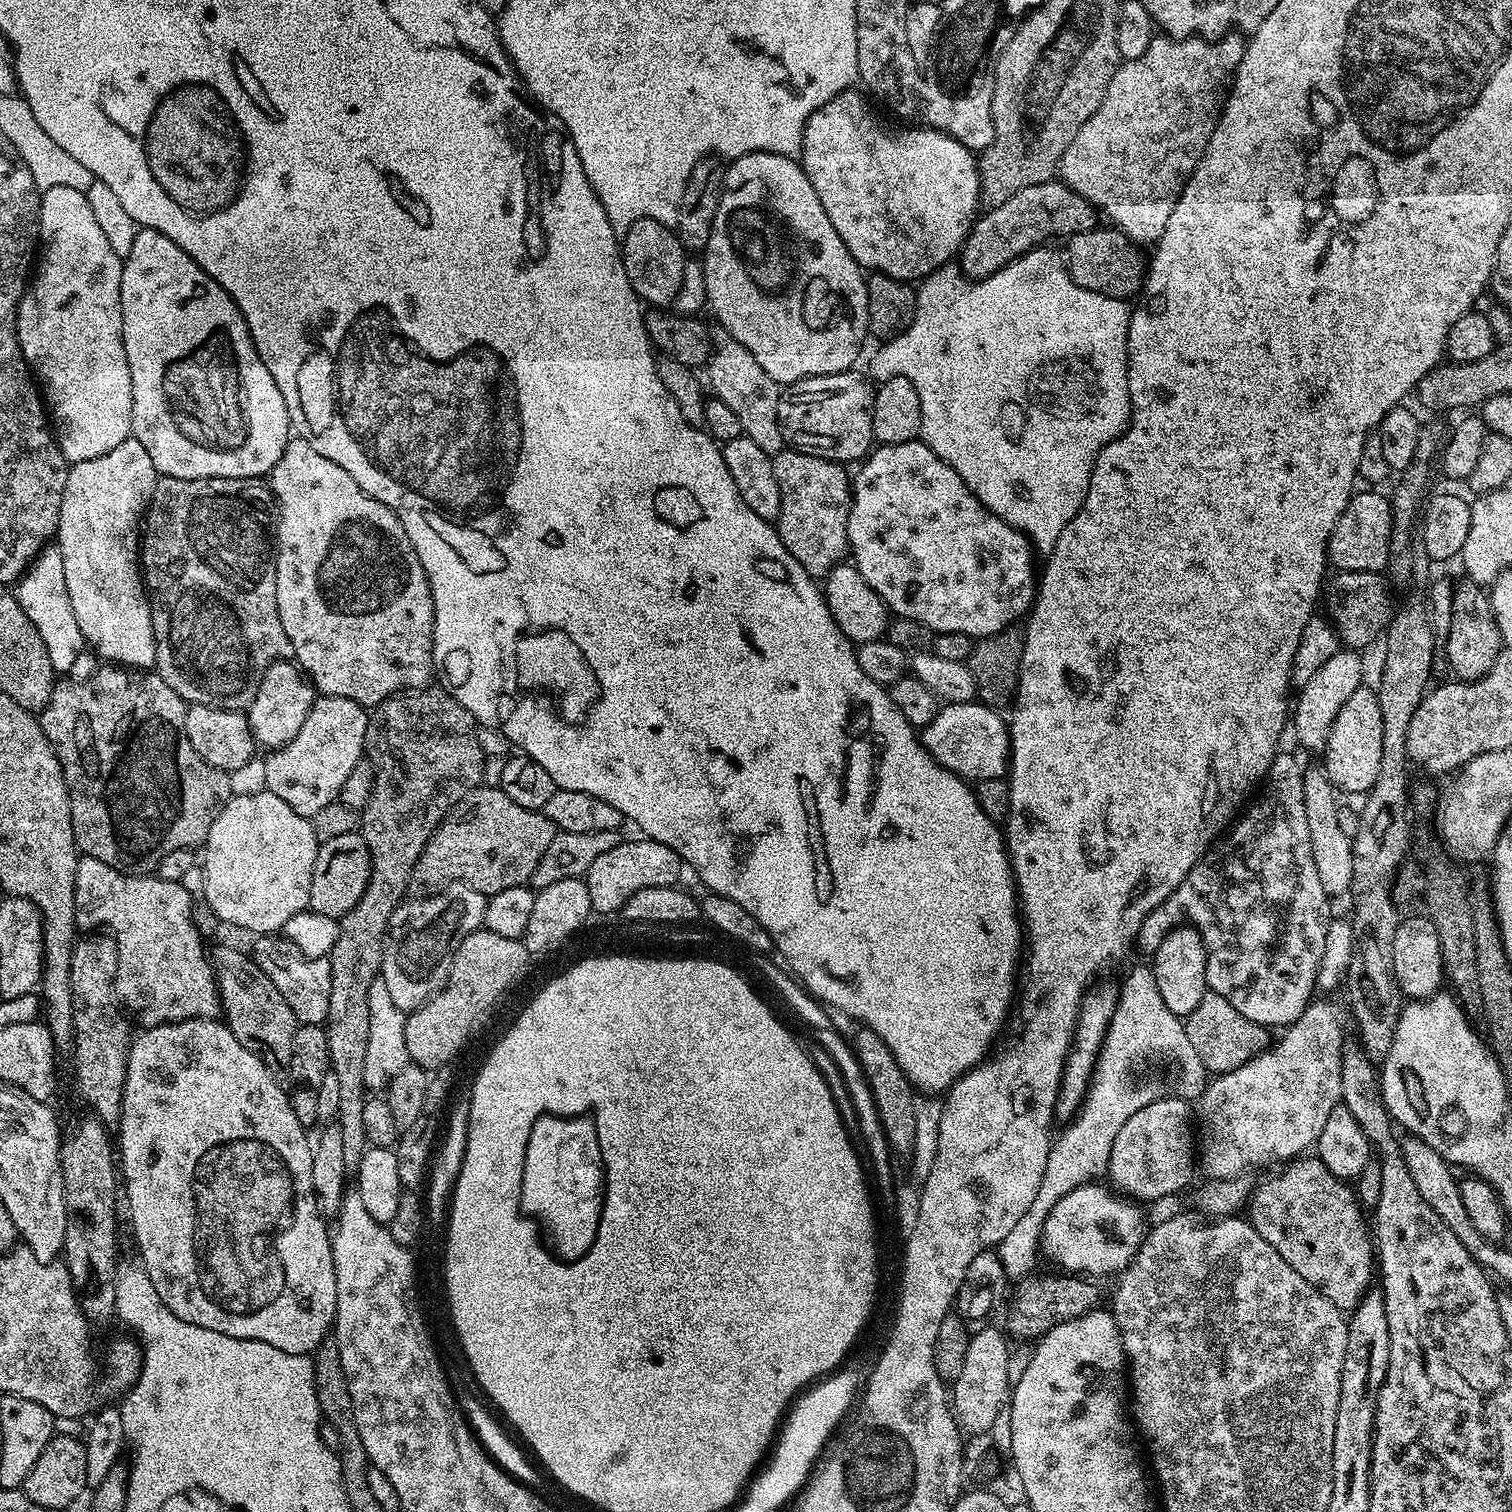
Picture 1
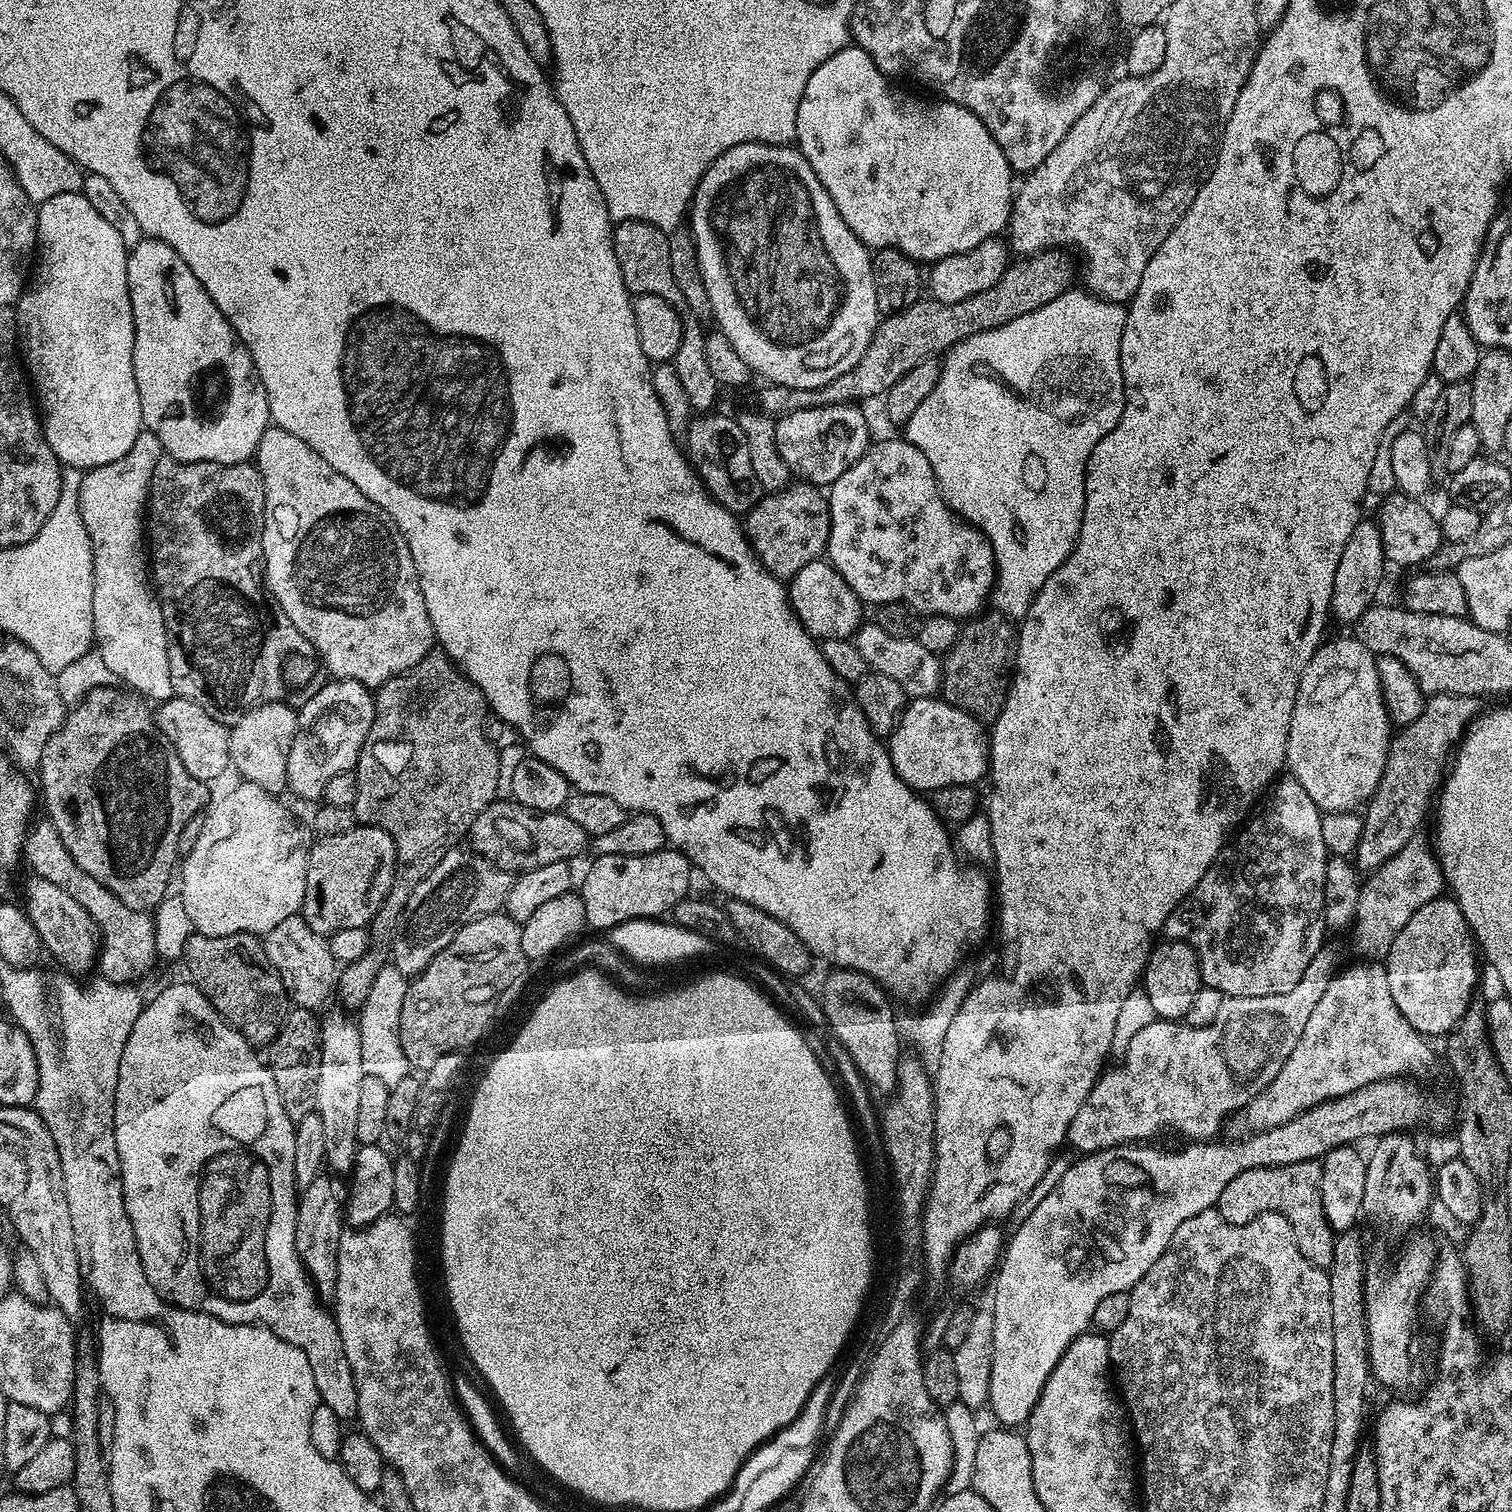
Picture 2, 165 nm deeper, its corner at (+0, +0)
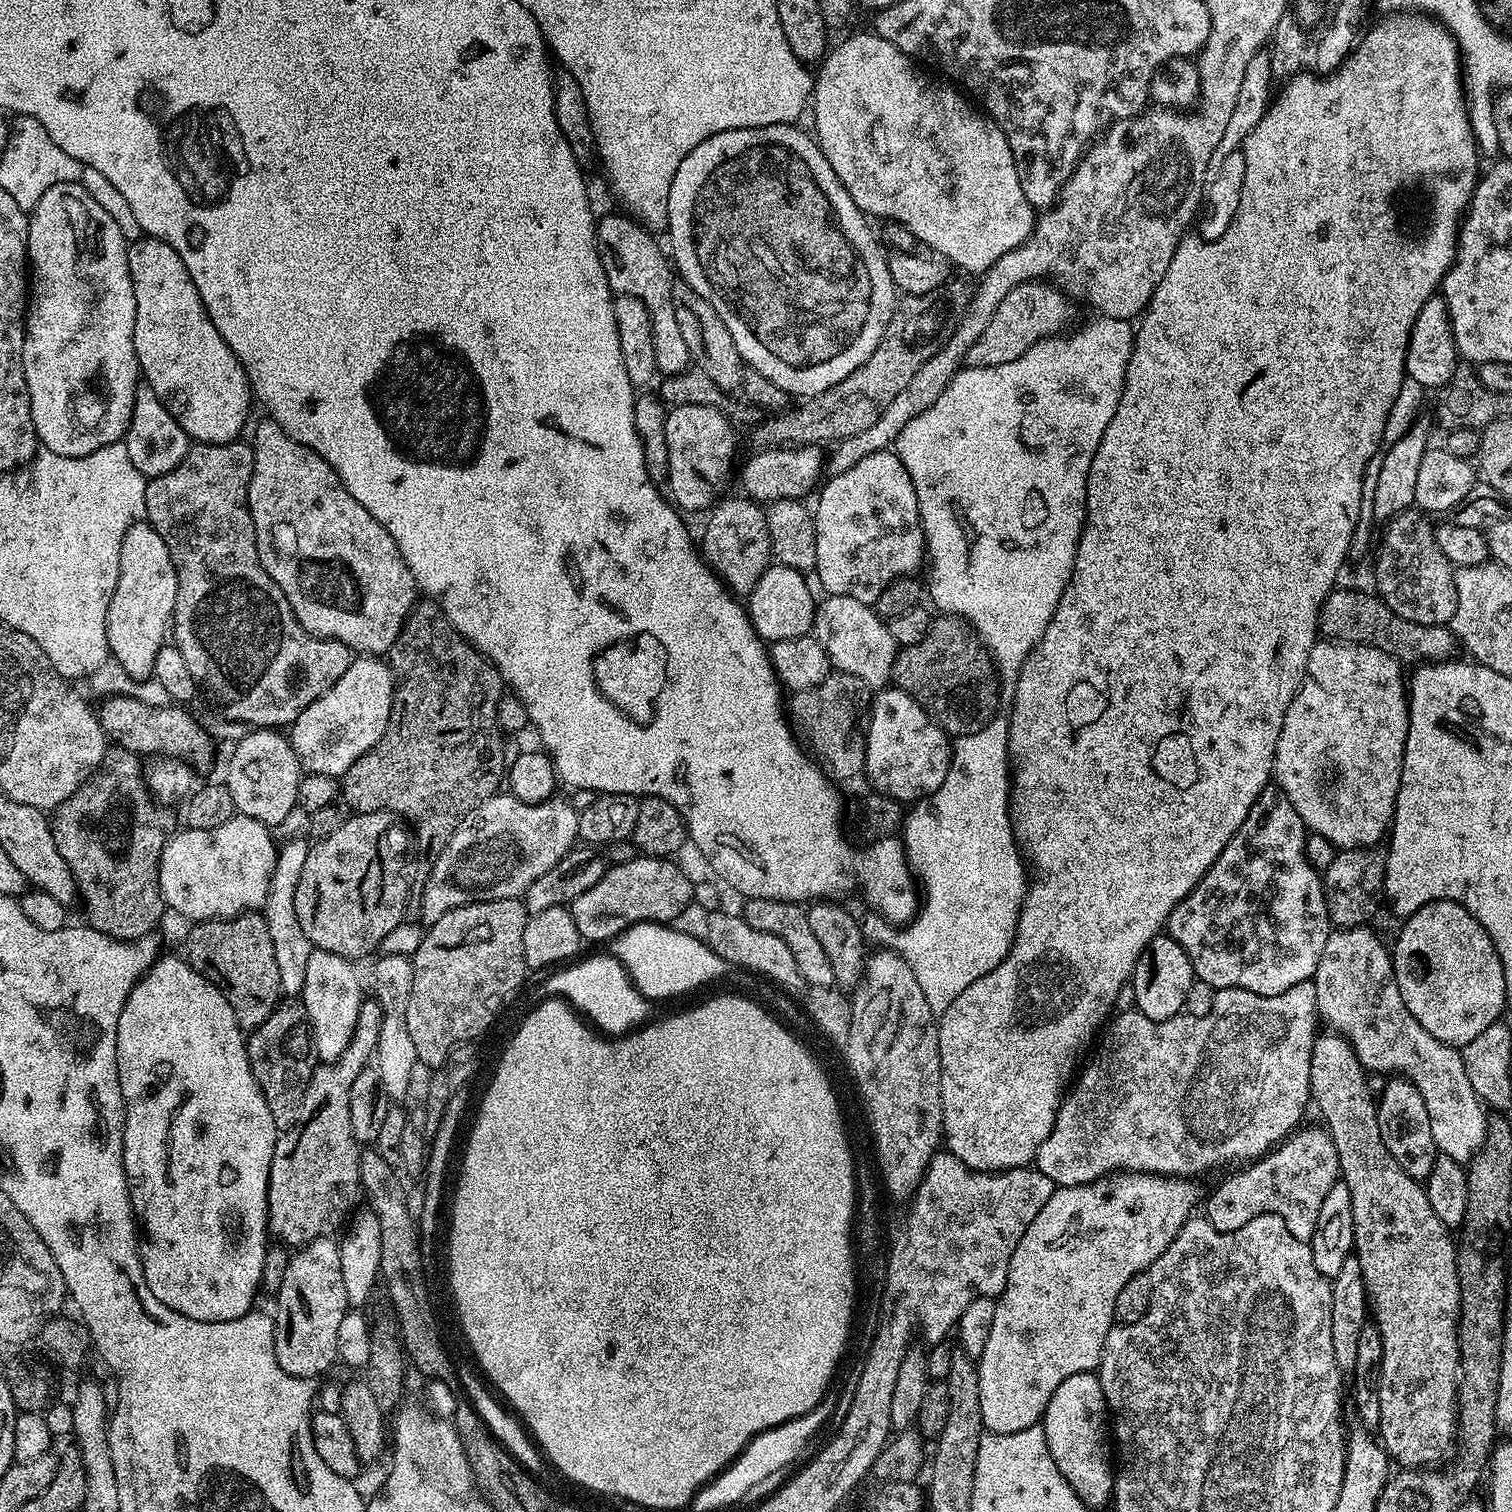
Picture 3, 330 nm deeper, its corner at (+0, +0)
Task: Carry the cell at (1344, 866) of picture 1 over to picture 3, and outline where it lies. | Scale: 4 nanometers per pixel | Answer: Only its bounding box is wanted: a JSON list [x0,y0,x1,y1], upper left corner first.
[1314,926,1489,1165]

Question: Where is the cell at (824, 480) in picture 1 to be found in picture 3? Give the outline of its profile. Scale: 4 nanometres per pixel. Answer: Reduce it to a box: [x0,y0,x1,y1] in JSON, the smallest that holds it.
[702,495,772,598]

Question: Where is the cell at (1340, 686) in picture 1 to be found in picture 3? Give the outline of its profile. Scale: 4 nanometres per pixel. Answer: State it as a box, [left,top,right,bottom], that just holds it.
[1274,639,1408,850]

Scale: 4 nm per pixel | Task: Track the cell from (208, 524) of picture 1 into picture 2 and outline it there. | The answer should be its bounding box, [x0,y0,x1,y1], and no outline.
[146,458,326,725]

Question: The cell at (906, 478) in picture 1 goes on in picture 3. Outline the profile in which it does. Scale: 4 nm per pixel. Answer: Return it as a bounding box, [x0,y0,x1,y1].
[814,450,926,605]

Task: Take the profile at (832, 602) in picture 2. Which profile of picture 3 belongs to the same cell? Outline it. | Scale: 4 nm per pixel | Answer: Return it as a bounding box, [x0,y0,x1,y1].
[746,563,817,642]

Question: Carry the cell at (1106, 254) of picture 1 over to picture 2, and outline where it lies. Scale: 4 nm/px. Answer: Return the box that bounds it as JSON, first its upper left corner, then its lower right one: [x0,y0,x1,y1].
[759,250,1073,418]

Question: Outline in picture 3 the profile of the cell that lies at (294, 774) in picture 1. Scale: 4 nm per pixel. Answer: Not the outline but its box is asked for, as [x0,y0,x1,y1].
[291,654,394,777]

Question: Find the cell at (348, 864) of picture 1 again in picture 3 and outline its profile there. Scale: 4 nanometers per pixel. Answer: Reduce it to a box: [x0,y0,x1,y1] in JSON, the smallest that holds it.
[294,812,410,962]

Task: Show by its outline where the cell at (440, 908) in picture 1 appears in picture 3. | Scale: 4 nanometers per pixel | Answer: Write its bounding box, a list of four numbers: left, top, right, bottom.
[419,794,580,925]

